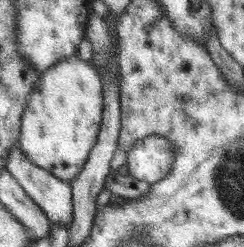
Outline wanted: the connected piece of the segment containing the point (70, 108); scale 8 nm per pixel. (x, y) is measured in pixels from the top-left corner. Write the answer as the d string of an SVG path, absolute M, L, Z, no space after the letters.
M78 53L65 57L58 64L41 72L30 100L27 101L26 111L22 117L22 131L19 135L20 149L36 167L50 171L54 177L68 183L83 170L84 165L87 164L88 153L91 153L90 149L94 148L103 123L103 109L106 106L102 101L102 84L103 81L98 79L95 66L91 61L81 59Z

